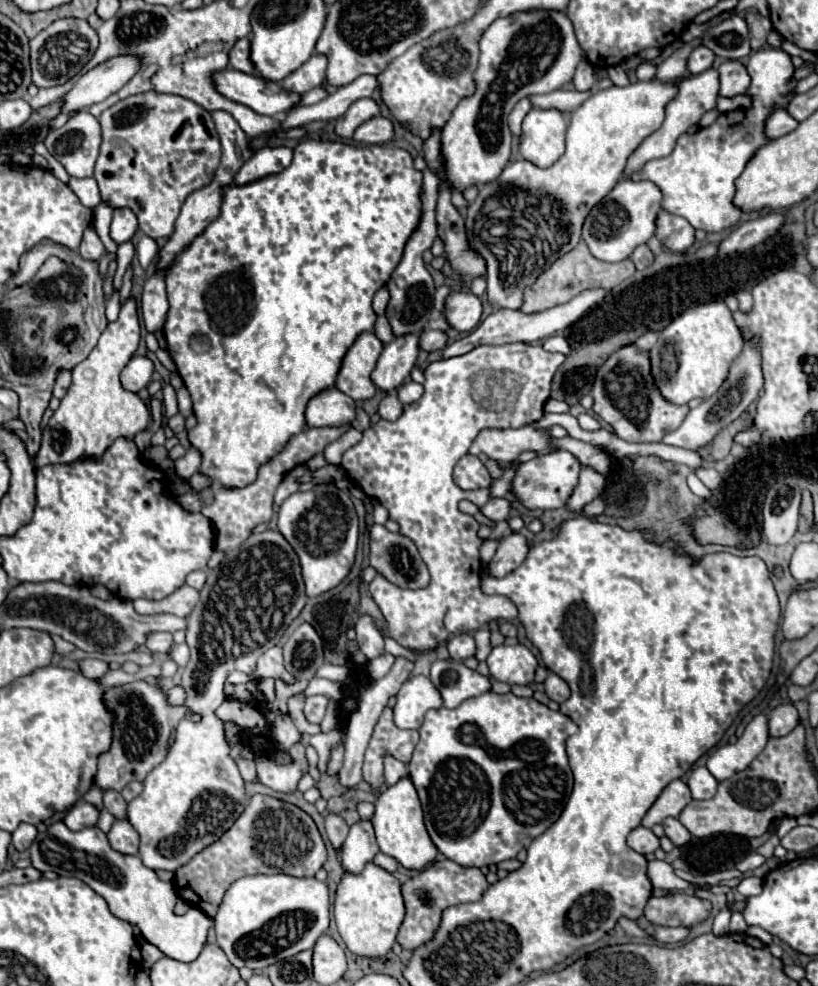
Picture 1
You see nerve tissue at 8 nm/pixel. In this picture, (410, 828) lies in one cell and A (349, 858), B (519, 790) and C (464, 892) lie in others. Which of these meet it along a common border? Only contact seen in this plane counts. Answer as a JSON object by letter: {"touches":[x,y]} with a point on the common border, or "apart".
{"A":{"touches":[375,836]},"B":{"touches":[423,814]},"C":{"touches":[425,866]}}

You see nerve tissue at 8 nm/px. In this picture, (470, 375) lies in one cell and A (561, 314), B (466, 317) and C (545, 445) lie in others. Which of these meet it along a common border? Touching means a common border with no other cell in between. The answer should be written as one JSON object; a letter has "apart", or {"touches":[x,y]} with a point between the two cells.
{"A":{"touches":[489,345]},"B":"apart","C":{"touches":[496,428]}}

